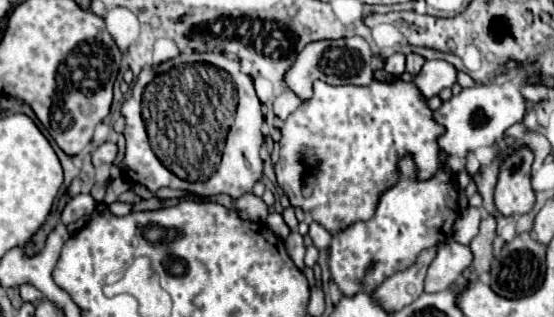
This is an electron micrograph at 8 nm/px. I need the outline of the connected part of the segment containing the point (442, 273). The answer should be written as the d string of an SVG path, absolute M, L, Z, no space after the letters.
M453 239L441 243L439 253L427 271L425 291L437 293L447 289L451 283L455 283L461 277L461 273L471 265L471 261L473 255L467 245L461 245Z

